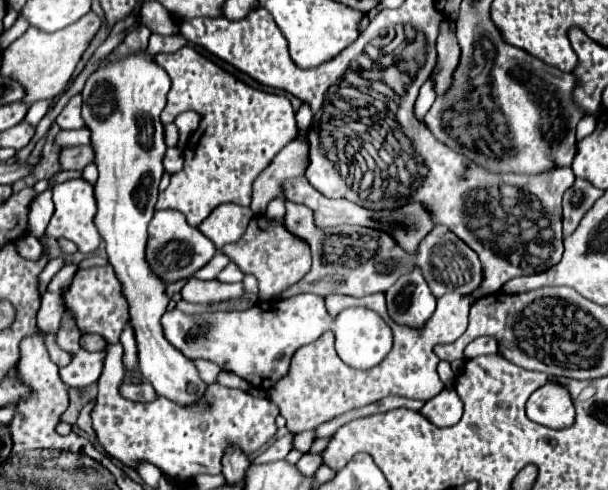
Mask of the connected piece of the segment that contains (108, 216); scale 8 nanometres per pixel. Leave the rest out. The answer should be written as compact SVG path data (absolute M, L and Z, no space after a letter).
M138 50L98 68L86 80L82 90L82 116L92 134L92 148L96 148L94 162L100 172L94 186L94 196L98 202L96 228L106 242L108 260L128 302L130 324L138 344L138 368L144 380L150 380L158 396L164 396L180 406L190 406L204 398L208 384L200 378L194 362L164 338L160 318L170 298L166 294L166 282L158 278L146 262L146 230L154 216L158 184L164 174L162 158L166 144L160 112L166 106L168 90L170 78L166 70L146 56L144 50Z

